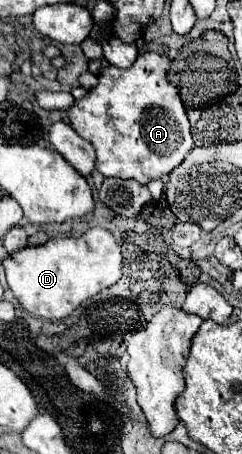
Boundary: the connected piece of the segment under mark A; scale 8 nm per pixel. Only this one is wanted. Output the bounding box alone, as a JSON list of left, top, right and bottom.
[68,53,194,185]

